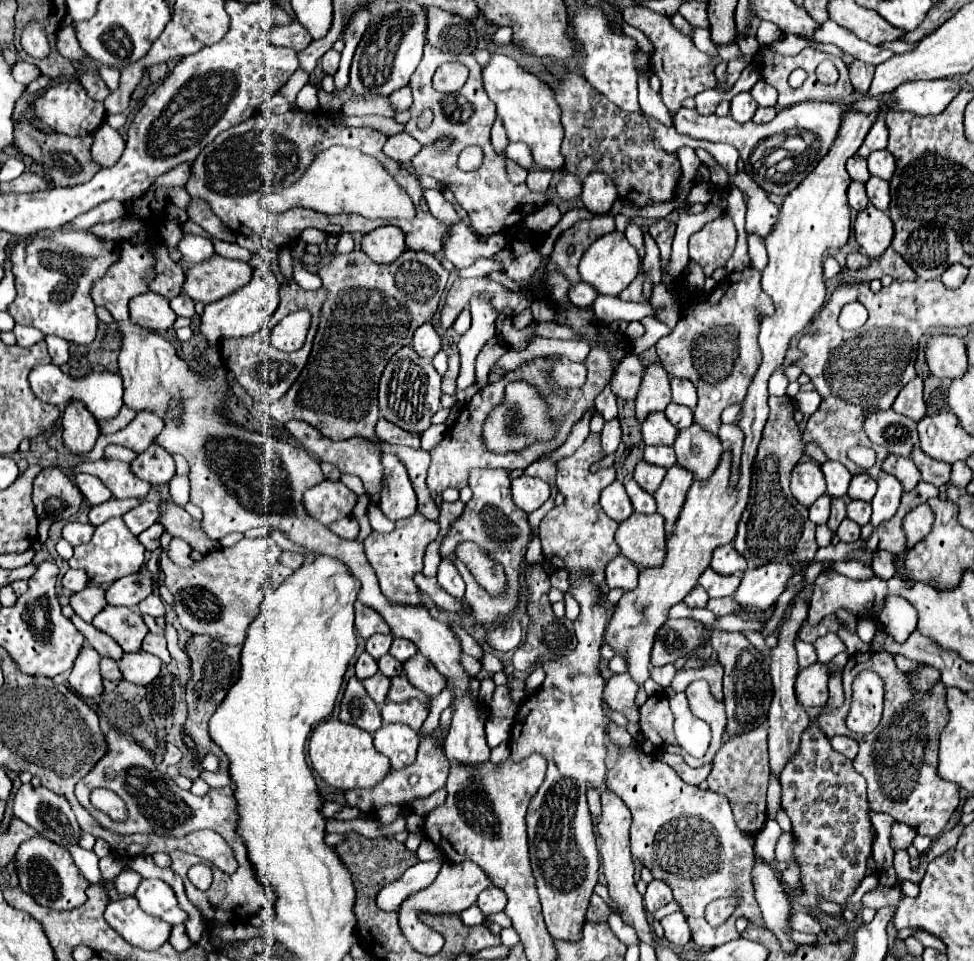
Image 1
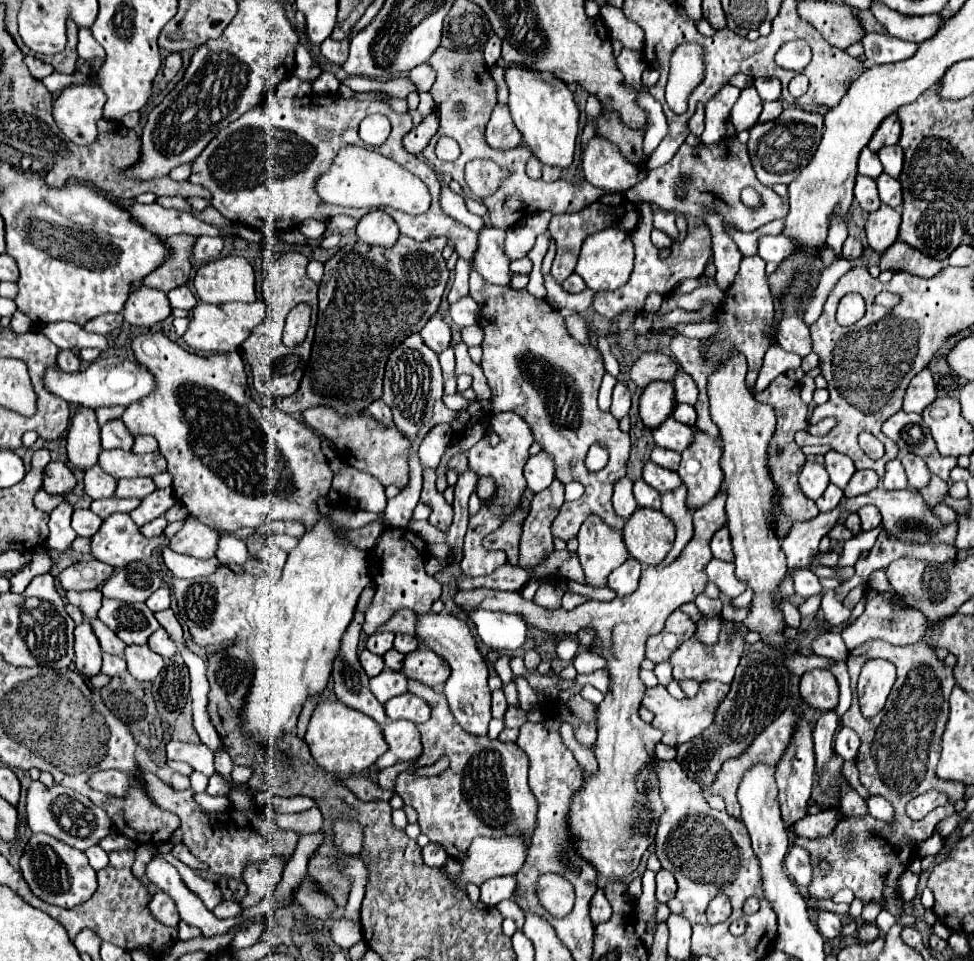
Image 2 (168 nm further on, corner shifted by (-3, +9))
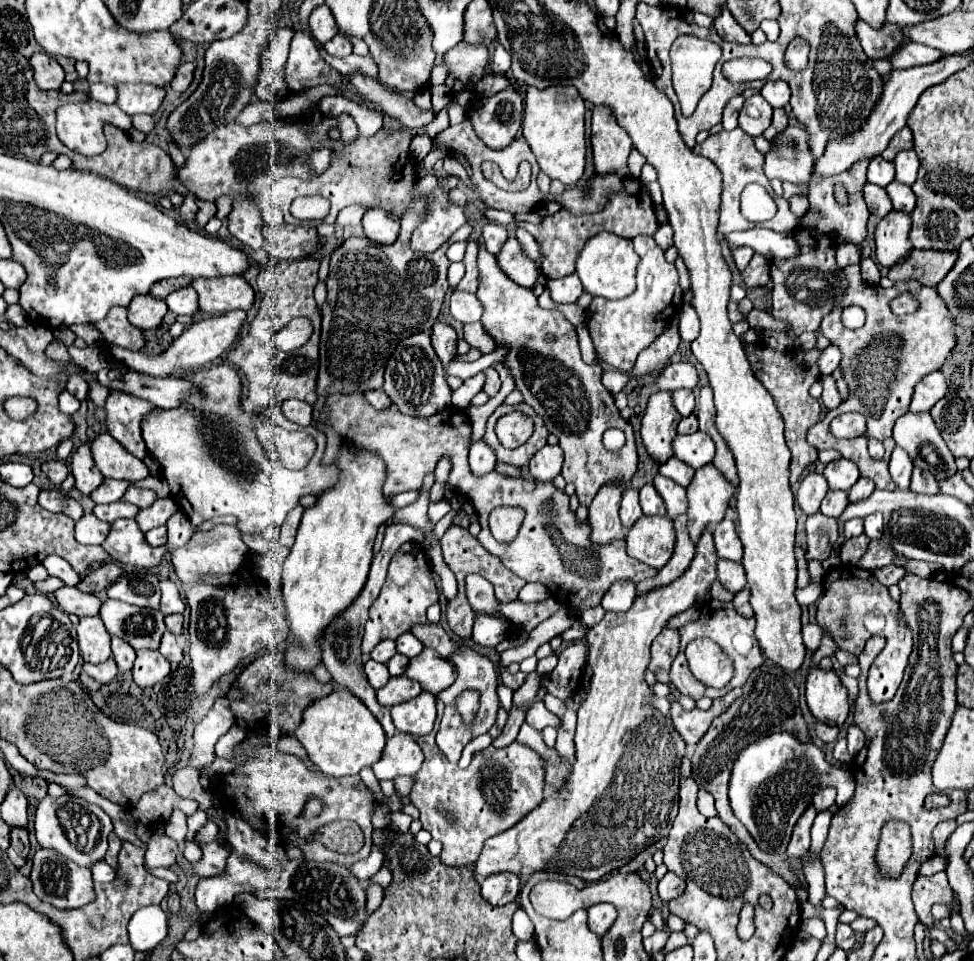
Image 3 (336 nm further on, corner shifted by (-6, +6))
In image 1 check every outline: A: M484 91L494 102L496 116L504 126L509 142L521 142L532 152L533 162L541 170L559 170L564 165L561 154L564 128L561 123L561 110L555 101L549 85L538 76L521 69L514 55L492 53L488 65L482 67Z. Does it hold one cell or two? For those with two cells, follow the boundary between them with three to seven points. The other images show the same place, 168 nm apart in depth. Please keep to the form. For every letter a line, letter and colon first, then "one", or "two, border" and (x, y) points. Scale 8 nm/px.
A: one

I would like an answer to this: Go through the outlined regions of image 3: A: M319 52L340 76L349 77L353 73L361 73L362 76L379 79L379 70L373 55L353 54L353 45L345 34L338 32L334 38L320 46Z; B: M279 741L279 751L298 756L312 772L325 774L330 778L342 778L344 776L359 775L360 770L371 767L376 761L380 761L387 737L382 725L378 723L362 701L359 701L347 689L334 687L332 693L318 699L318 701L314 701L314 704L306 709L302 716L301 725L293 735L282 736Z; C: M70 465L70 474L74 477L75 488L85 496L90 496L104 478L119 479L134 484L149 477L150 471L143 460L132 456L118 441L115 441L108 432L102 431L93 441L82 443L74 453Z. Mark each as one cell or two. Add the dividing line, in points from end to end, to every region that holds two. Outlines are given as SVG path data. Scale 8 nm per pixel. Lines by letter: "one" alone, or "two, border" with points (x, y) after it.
A: two, border (321, 45), (330, 55), (342, 57), (350, 53), (352, 54)
B: two, border (292, 735), (301, 744), (307, 756), (321, 773)
C: two, border (91, 441), (91, 456), (96, 468), (105, 477)

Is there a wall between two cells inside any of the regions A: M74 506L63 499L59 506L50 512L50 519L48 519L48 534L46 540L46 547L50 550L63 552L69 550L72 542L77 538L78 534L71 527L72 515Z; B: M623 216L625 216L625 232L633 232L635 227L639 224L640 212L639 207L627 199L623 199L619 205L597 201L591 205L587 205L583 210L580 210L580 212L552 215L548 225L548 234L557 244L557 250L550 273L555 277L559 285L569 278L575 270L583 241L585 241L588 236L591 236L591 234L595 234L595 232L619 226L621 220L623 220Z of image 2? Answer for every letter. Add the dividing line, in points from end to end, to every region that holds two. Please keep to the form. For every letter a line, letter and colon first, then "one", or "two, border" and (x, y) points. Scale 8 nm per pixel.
A: one
B: one

